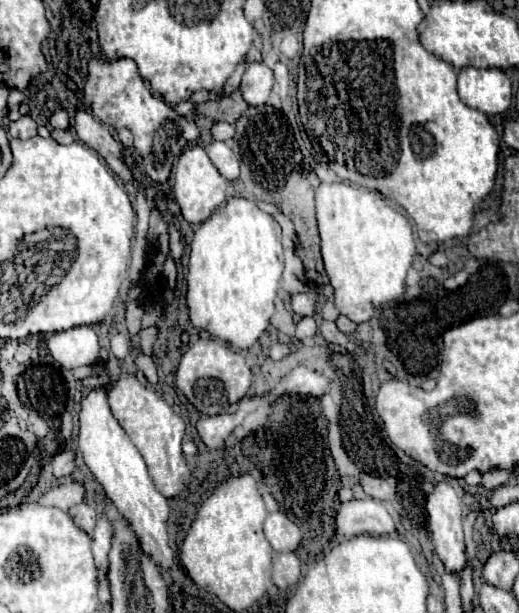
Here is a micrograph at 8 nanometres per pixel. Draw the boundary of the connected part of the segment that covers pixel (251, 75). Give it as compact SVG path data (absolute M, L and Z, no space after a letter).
M251 62L241 80L241 92L247 104L261 106L267 102L273 88L273 72L263 62Z

